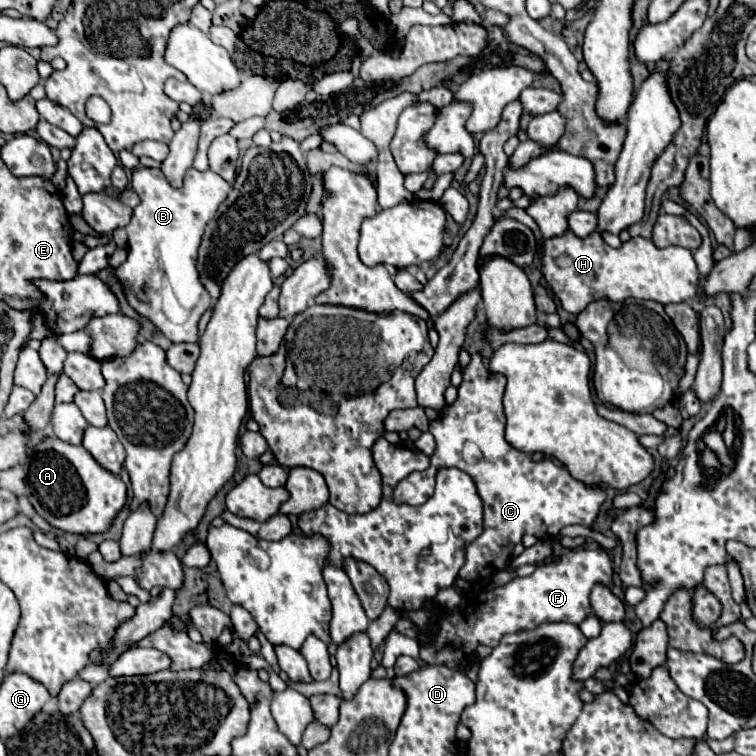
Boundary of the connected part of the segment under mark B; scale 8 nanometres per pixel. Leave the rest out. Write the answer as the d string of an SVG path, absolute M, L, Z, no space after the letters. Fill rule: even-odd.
M139 167L133 171L131 185L135 193L139 195L141 203L135 207L131 223L125 227L128 235L128 256L127 261L117 267L117 279L127 285L127 297L131 307L139 313L149 317L163 333L169 337L173 343L199 343L199 317L203 315L205 309L213 307L213 299L203 291L203 285L199 283L199 273L195 267L195 255L205 231L207 221L215 215L219 203L229 195L231 183L227 183L223 177L215 175L213 171L195 171L193 167L187 171L183 187L173 189L165 179L159 169L147 169ZM167 287L167 297L173 297L173 319L169 319L163 311L163 289Z

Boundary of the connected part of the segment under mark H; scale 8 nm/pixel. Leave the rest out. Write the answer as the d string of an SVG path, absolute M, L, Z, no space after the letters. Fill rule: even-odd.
M567 231L561 237L547 239L543 245L541 273L545 275L561 307L575 315L583 311L591 299L601 297L611 301L623 301L627 297L651 299L663 305L683 303L697 297L699 285L699 271L689 249L659 249L653 245L653 241L643 237L633 237L619 249L613 249L599 237L599 233L591 233L587 239L579 239Z

